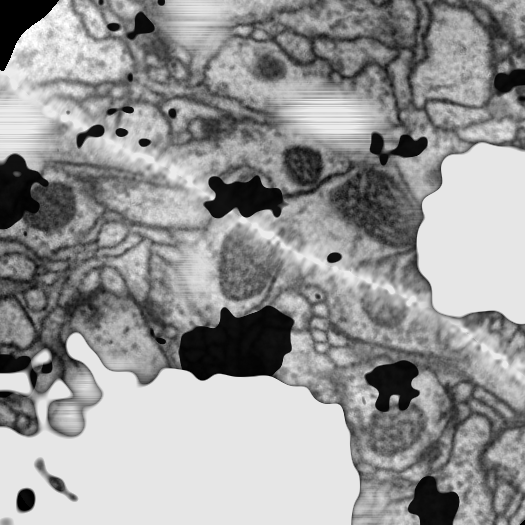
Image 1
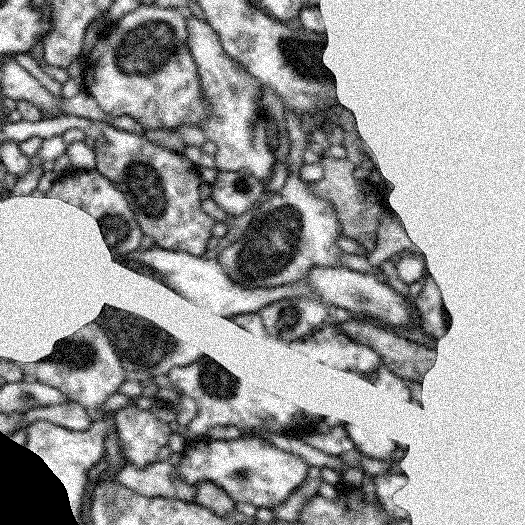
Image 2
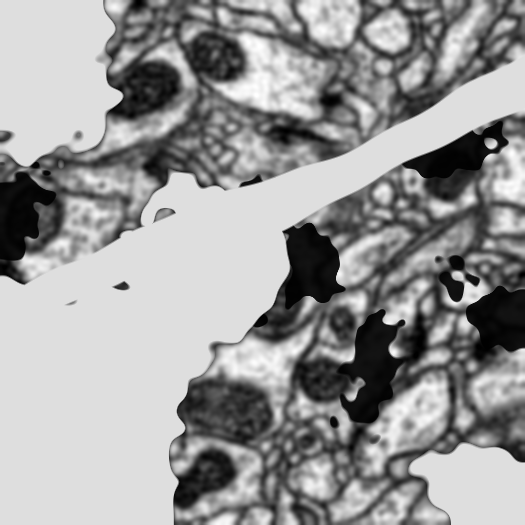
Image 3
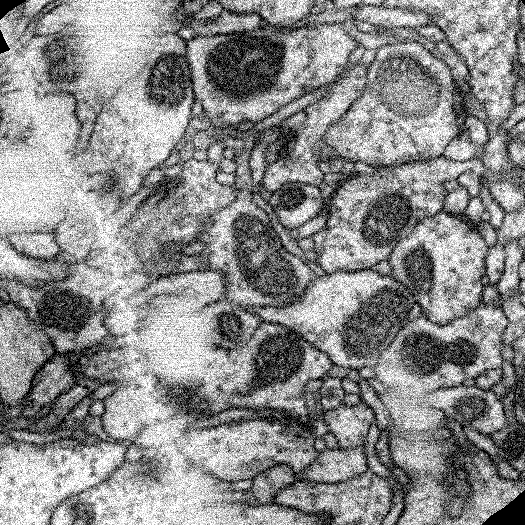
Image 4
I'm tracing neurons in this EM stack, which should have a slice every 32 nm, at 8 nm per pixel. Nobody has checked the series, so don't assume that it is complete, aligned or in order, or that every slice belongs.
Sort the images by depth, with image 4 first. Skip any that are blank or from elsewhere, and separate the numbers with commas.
4, 3, 2, 1

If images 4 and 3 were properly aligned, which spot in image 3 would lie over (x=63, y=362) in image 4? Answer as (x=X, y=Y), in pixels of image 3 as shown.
(x=481, y=213)

